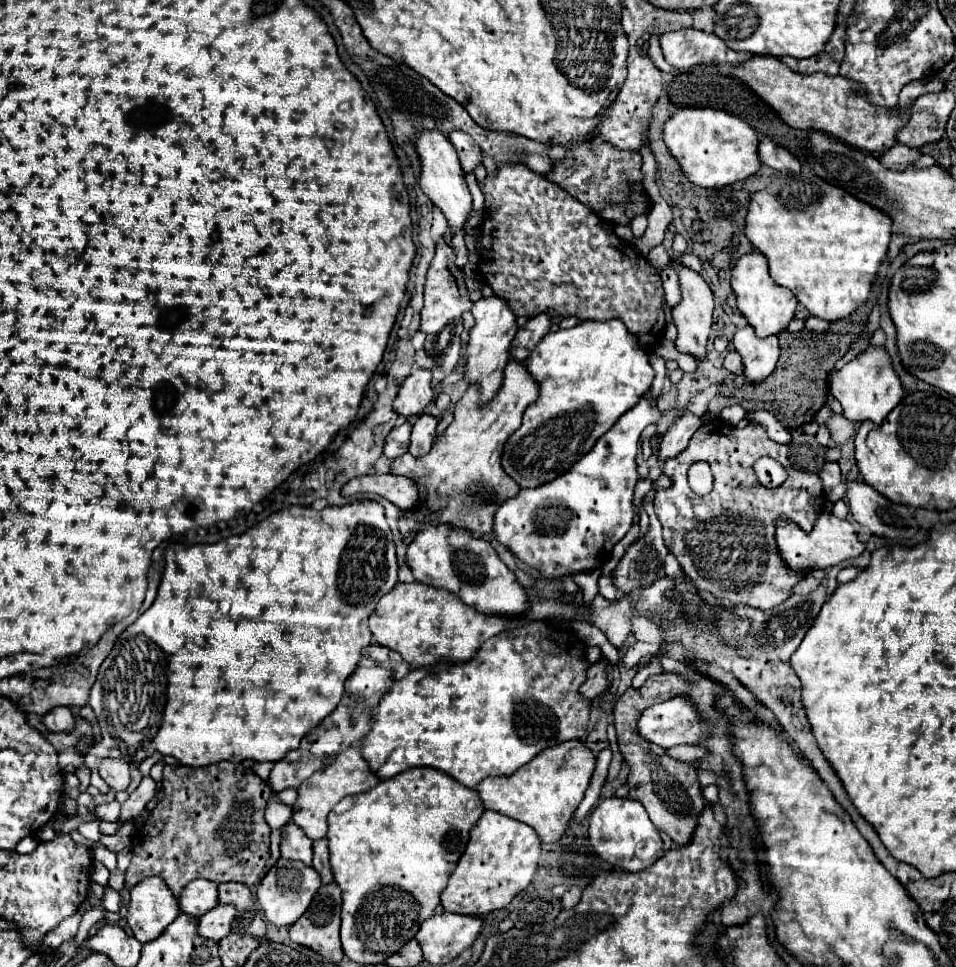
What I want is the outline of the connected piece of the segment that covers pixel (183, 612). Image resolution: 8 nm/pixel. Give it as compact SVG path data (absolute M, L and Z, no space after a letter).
M360 499L360 501L352 501L348 505L342 505L342 507L326 507L324 511L316 511L312 507L300 507L300 505L292 505L292 507L286 507L282 511L276 511L272 513L270 517L266 517L264 521L260 521L258 525L254 525L252 529L248 529L246 533L242 535L234 535L234 537L228 537L228 539L222 539L214 545L182 545L182 543L172 543L166 553L164 553L164 559L166 559L166 567L164 567L164 575L162 575L162 583L160 583L160 589L158 589L158 597L154 601L154 605L142 613L118 639L116 639L116 645L114 649L110 651L110 655L104 659L104 663L100 665L100 671L98 671L98 679L90 691L90 701L88 705L94 709L96 717L98 717L98 723L102 727L102 741L92 745L90 747L90 753L86 755L88 763L94 761L94 759L104 759L104 757L118 757L118 759L134 759L134 761L144 761L146 757L154 755L156 751L162 753L162 755L170 755L170 757L176 757L182 765L188 765L188 767L206 767L206 765L212 765L212 763L220 763L220 761L234 761L234 763L240 763L240 761L280 761L288 751L294 751L298 749L300 741L304 739L304 735L308 735L312 729L316 729L324 717L328 717L336 705L340 703L342 695L344 695L344 681L350 677L350 673L356 669L358 661L360 661L360 653L364 647L368 647L372 643L372 635L370 635L370 629L368 629L368 617L372 615L376 603L380 601L380 597L384 597L396 583L398 583L398 563L396 563L396 545L394 545L394 539L392 539L392 531L388 527L388 521L386 521L386 515L384 515L384 507L378 503L378 501L370 501L370 499Z

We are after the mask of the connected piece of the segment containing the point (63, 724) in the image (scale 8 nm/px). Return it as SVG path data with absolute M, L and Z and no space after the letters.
M58 707L58 711L42 715L42 723L48 731L70 731L74 727L74 719L68 707Z

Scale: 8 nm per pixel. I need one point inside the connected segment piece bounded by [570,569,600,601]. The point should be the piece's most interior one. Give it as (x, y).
(586, 581)

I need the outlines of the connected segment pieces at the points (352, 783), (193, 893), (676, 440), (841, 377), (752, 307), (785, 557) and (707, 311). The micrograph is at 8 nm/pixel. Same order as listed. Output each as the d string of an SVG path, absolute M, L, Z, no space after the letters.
M350 745L348 749L344 749L336 759L334 763L326 765L324 769L316 771L308 783L302 783L302 787L298 789L298 799L294 803L294 813L292 813L292 821L302 827L302 831L314 841L314 839L322 839L326 837L326 817L328 813L332 811L332 807L344 799L346 795L358 795L358 793L364 793L368 789L372 789L376 783L378 783L378 775L372 773L372 769L368 767L368 763L364 761L364 755L362 755L362 749L360 745Z
M194 879L190 881L182 895L180 895L180 909L188 913L190 917L202 917L206 911L218 905L218 891L216 883L210 883L206 879Z
M684 413L666 433L664 433L664 439L660 443L660 451L658 451L658 461L668 461L668 459L674 459L676 455L680 455L690 437L698 431L700 427L700 417L692 415L692 413Z
M870 345L864 353L854 357L838 371L838 375L832 379L832 393L840 401L846 419L858 421L858 423L866 419L874 423L882 423L884 417L892 411L892 407L898 405L898 401L904 397L904 387L898 373L894 371L894 365L886 347Z
M760 251L746 253L746 255L742 255L736 261L736 265L732 269L730 283L732 283L732 289L736 293L738 309L748 319L748 323L756 329L756 335L758 337L780 333L794 319L798 299L792 295L790 289L780 287L778 283L774 283L774 279L768 273L768 263L766 263L766 259L764 259L764 255Z
M820 515L810 533L802 531L794 521L786 517L778 517L776 519L776 547L778 547L780 559L794 573L802 573L806 571L806 567L810 571L828 569L850 557L858 557L864 551L864 543L858 539L854 527L846 519L838 519L834 515Z
M672 259L670 261L670 267L678 273L678 279L680 279L680 295L682 295L680 303L672 309L672 317L674 317L674 323L678 327L676 347L682 353L690 353L692 357L702 359L706 355L706 341L708 341L708 333L710 333L710 327L712 327L712 307L714 307L712 291L708 287L708 283L700 277L700 273L688 269L678 259Z

